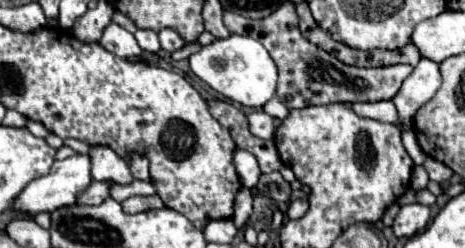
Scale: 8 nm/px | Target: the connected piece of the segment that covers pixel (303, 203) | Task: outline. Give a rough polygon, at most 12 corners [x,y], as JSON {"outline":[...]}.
{"outline":[[297,198],[289,204],[287,216],[301,218],[309,208],[307,198]]}

